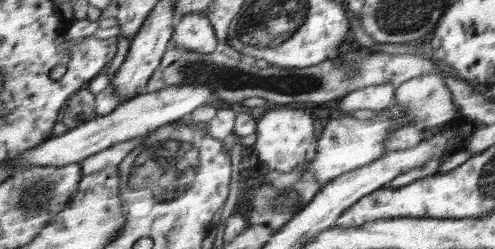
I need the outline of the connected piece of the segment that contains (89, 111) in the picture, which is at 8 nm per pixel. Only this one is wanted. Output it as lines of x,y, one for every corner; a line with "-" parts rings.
90,87
82,88
82,91
76,92
70,99
63,123
74,129
76,126
84,125
99,116
97,112
97,95
90,91

